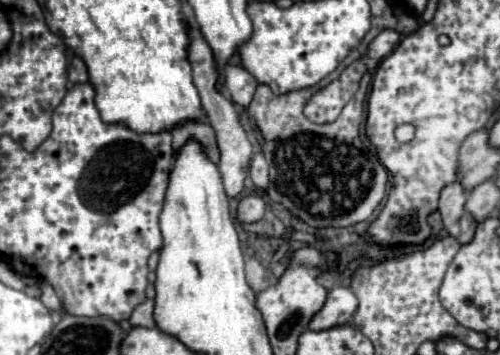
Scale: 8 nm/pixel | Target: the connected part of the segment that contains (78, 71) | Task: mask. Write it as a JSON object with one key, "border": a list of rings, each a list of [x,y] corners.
{"border":[[[73,57],[71,67],[69,67],[69,83],[71,85],[79,85],[79,83],[87,83],[87,67],[79,57]]]}

